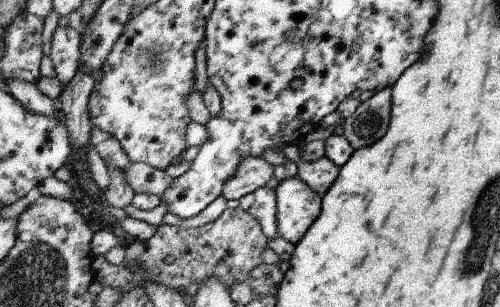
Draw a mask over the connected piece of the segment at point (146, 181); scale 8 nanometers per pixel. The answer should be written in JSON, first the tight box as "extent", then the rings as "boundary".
{"extent":[121,163,172,198],"boundary":[[[132,163],[121,171],[135,193],[146,193],[160,198],[172,180],[166,171],[146,163]]]}

